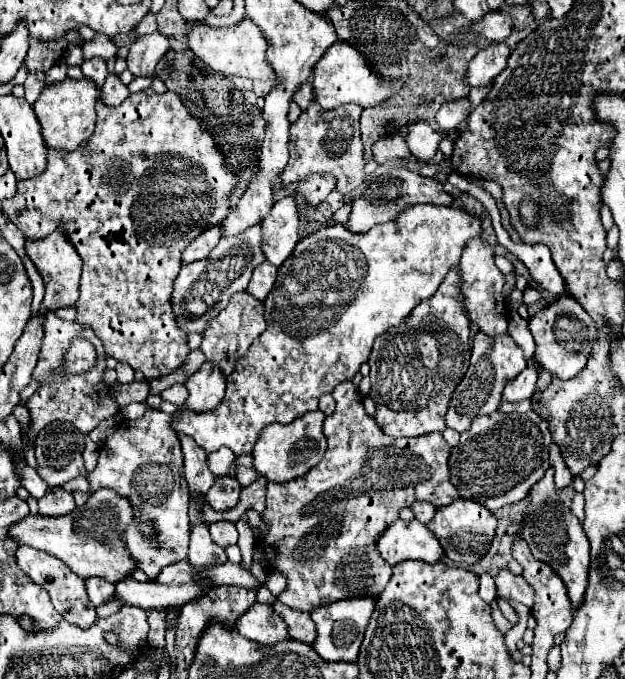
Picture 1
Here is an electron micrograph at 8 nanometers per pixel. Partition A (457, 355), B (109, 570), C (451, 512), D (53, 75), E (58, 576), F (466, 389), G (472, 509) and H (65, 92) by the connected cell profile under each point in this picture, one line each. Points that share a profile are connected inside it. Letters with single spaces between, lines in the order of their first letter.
A
B
C G
D
E
F
H

